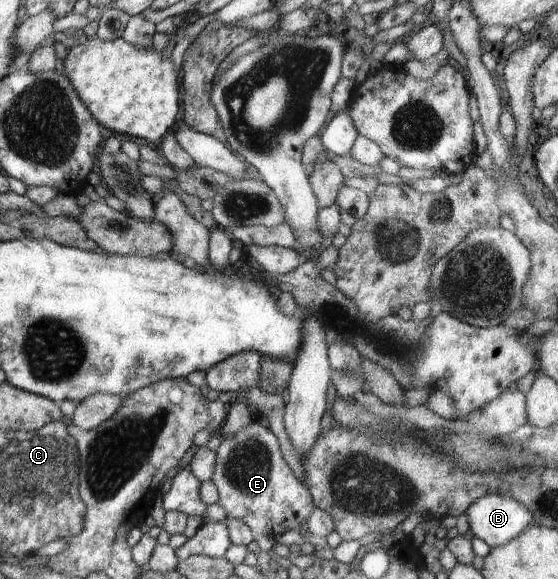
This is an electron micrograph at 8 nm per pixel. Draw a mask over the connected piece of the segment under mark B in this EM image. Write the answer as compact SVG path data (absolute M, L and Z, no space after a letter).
M499 493L481 497L464 513L474 537L491 548L507 545L527 531L529 525L535 525L535 517L527 505Z

